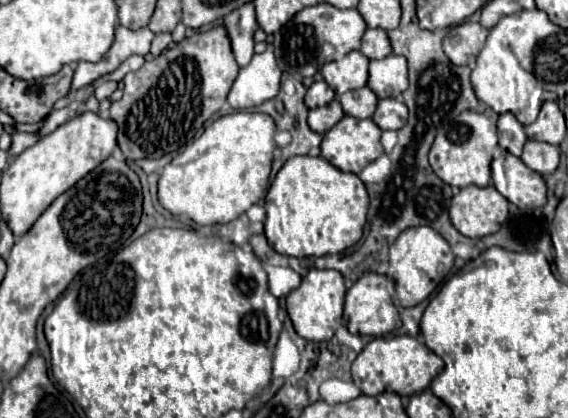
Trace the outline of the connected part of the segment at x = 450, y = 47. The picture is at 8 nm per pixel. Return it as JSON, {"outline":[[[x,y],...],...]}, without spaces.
{"outline":[[[463,22],[451,28],[443,40],[443,52],[457,66],[471,64],[481,52],[487,38],[487,30],[477,22]]]}

